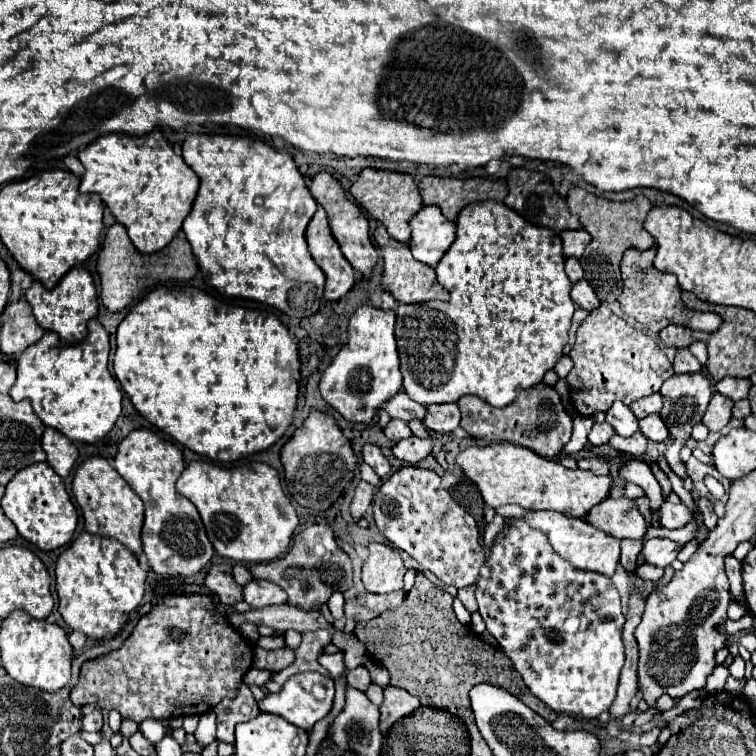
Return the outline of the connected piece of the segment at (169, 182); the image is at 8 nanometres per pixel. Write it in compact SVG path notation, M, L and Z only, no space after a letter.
M160 130L144 136L108 134L80 150L78 158L86 168L80 190L102 198L114 218L128 230L138 252L152 254L170 244L192 210L200 182L182 156L164 140Z

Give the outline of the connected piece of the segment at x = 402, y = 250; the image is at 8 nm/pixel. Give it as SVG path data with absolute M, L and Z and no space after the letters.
M390 240L388 244L380 246L382 258L384 258L384 274L382 274L382 288L386 292L390 292L396 302L400 304L420 304L420 302L428 302L428 300L448 300L448 292L436 282L434 270L418 260L412 258L410 248L406 244L398 244L394 240Z

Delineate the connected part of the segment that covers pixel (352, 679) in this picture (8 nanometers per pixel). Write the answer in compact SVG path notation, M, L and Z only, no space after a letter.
M358 666L358 668L354 668L354 670L350 670L348 672L348 676L346 676L346 680L348 680L348 684L352 686L352 688L356 688L356 690L366 690L368 686L370 686L370 672L364 668L364 666Z

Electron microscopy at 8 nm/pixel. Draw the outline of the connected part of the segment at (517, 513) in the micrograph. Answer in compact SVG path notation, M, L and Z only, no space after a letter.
M507 504L496 508L496 513L502 515L504 518L520 518L526 515L529 510L526 510L518 505Z

